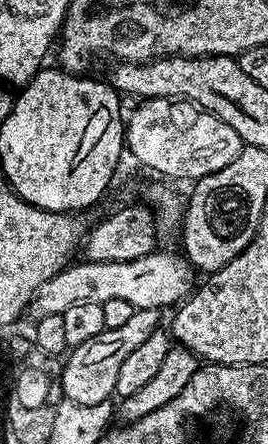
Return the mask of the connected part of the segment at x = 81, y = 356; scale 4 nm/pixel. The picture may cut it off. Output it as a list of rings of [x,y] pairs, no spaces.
[[[138,308],[131,314],[131,319],[118,328],[106,328],[91,342],[83,342],[83,346],[72,349],[64,357],[59,368],[61,395],[66,400],[79,403],[80,406],[95,406],[96,403],[108,401],[116,393],[115,381],[119,379],[119,369],[127,359],[127,354],[158,331],[162,313],[156,308]]]

